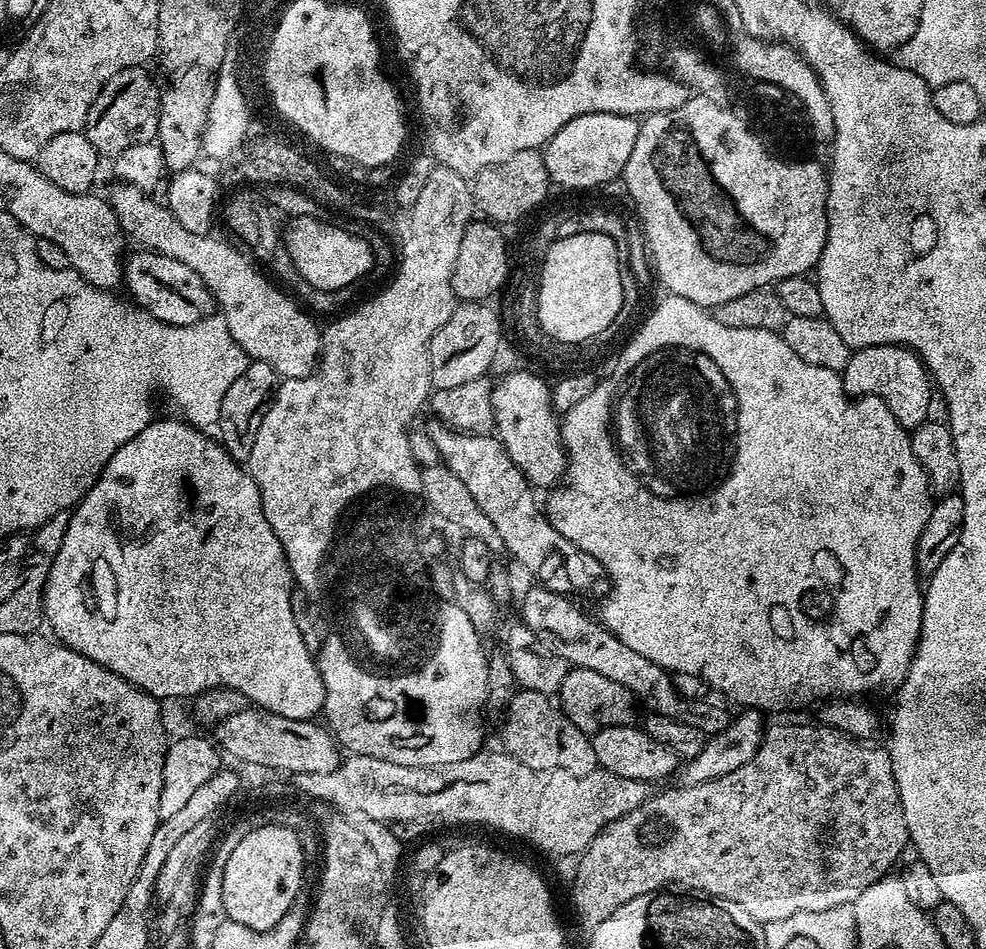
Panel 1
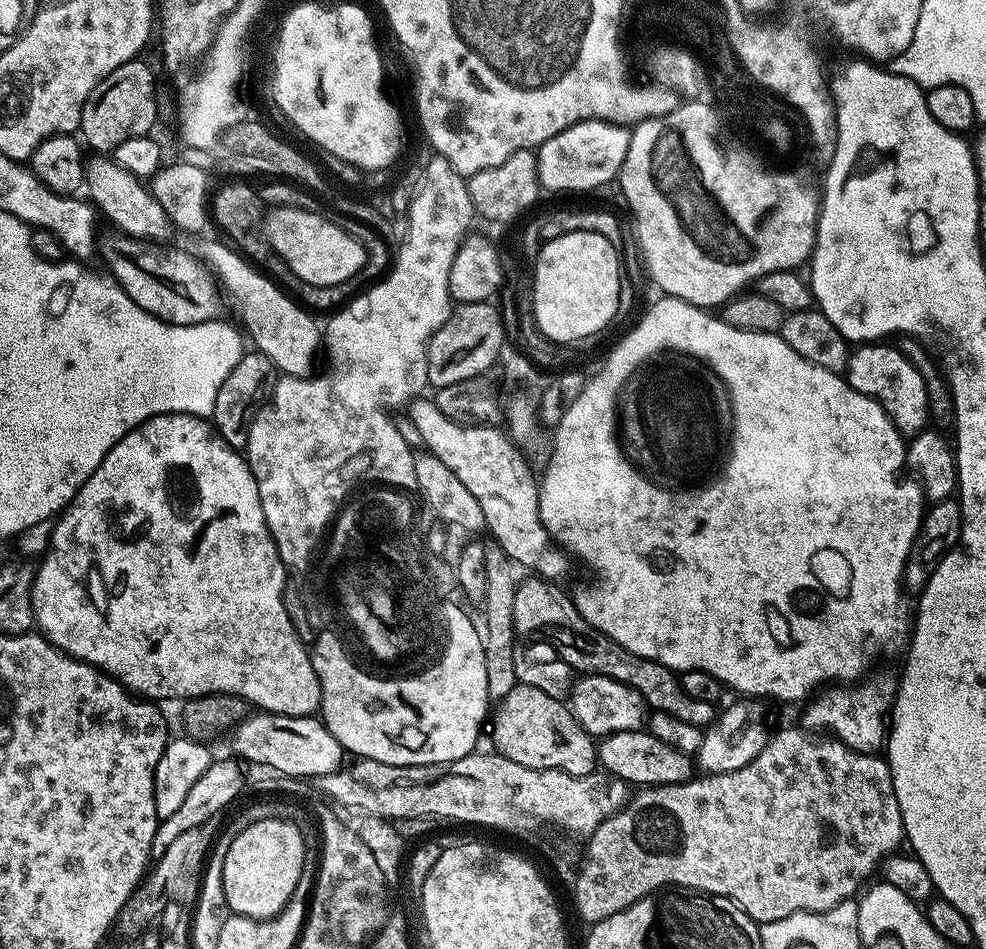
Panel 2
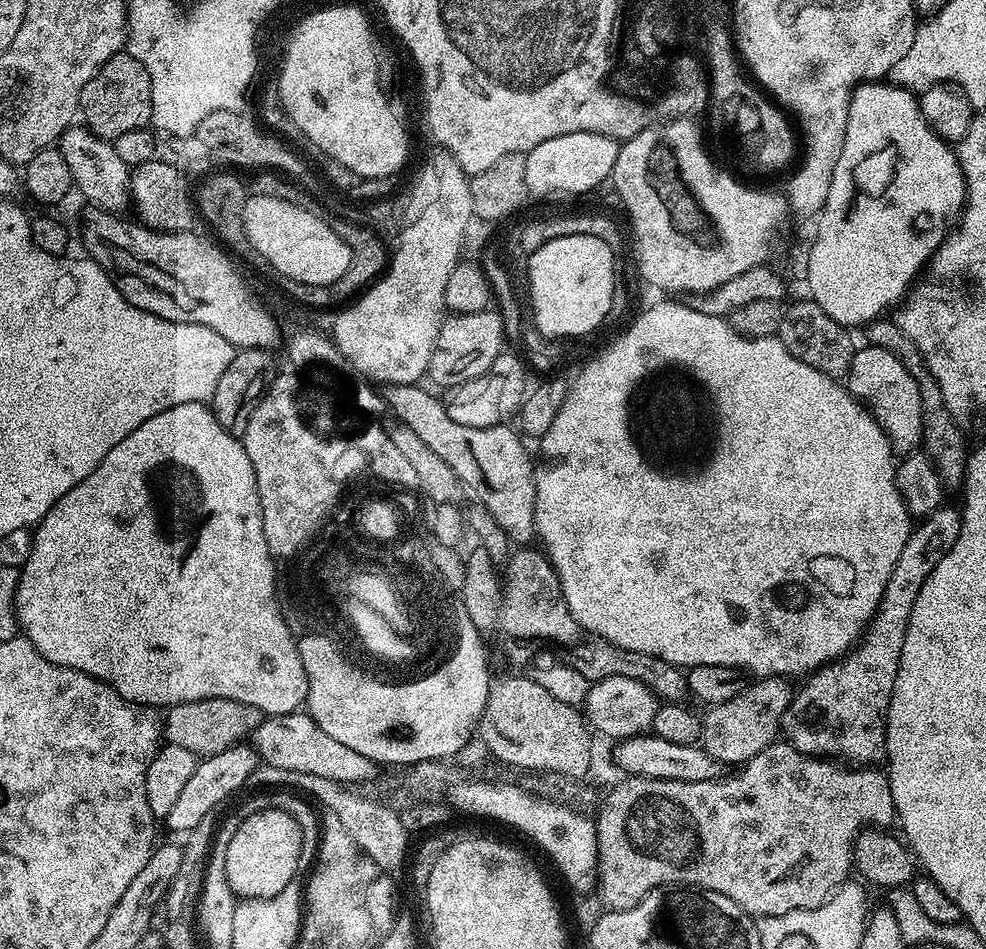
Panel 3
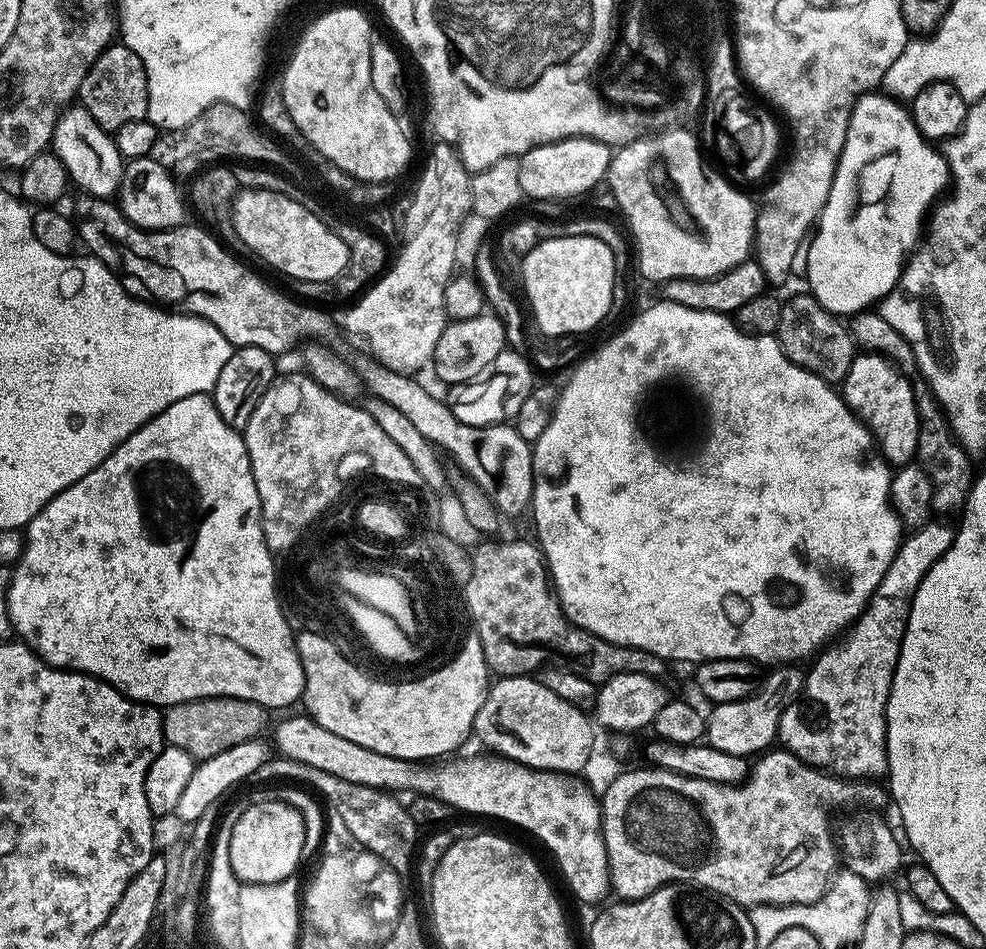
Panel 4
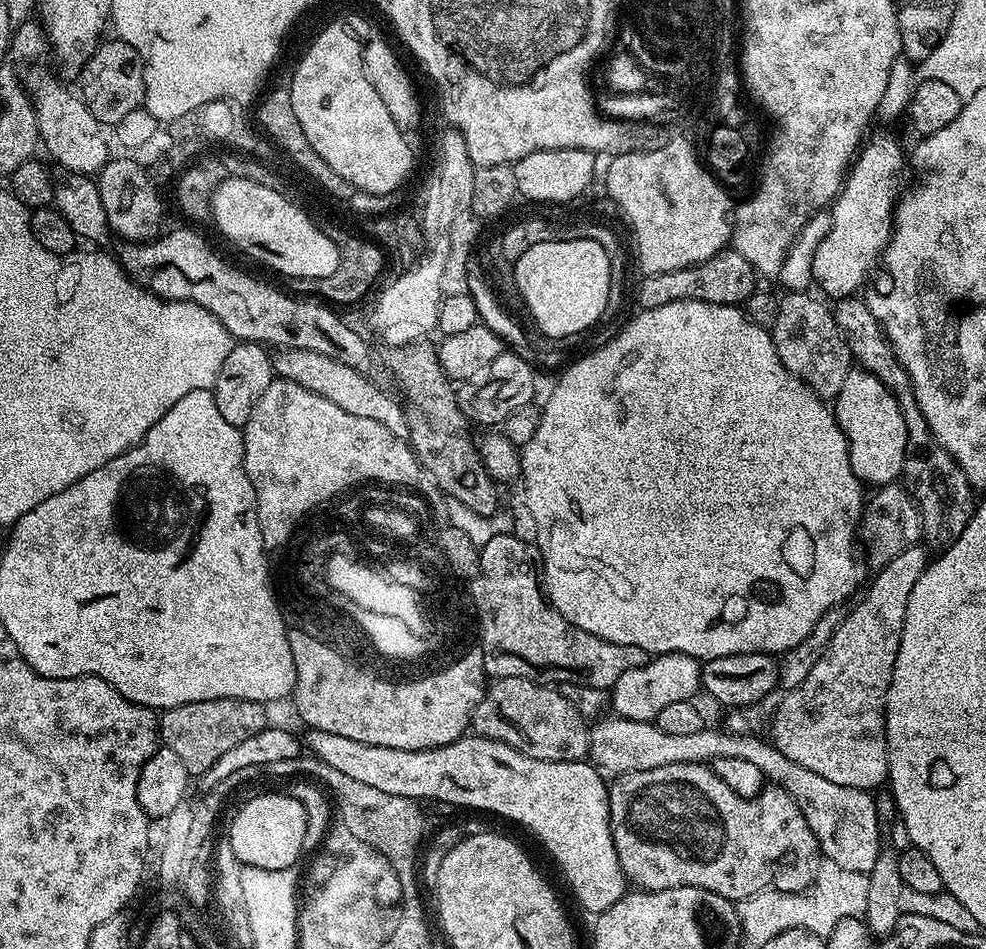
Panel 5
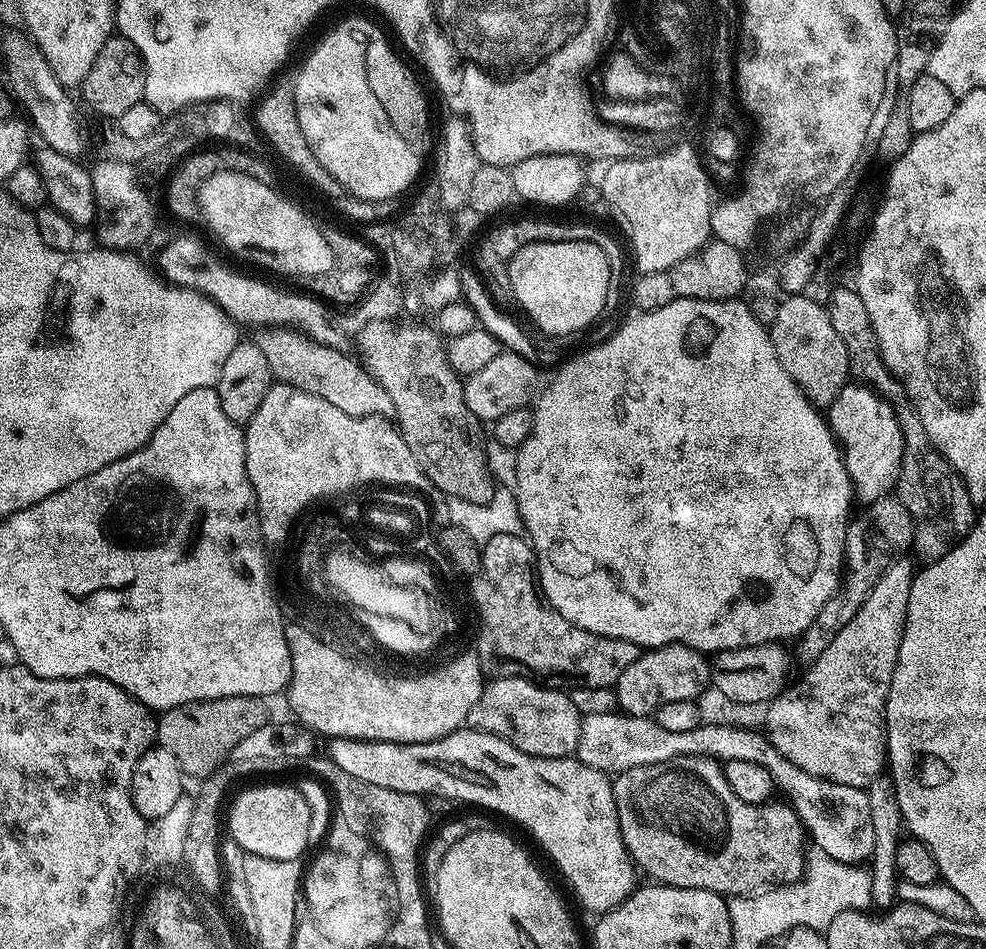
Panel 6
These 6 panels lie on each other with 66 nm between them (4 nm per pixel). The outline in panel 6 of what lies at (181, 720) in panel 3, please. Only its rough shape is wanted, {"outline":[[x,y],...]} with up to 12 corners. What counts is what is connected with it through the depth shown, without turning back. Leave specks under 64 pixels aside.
{"outline":[[262,696],[165,708],[159,747],[207,778],[270,722]]}

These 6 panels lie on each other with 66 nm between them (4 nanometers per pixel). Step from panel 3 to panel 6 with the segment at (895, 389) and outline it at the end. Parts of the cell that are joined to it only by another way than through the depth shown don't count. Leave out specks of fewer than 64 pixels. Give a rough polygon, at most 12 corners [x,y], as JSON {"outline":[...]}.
{"outline":[[849,382],[826,409],[855,499],[885,499],[904,439],[892,406]]}

